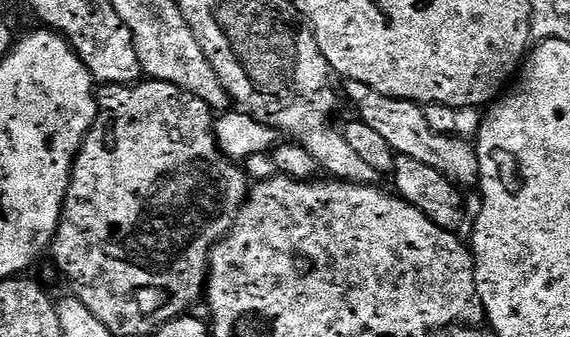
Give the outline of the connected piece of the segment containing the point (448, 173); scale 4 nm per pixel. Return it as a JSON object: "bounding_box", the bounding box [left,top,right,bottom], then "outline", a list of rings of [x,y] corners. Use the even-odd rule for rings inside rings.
{"bounding_box":[343,80,479,190],"outline":[[[343,80],[343,92],[349,103],[355,107],[354,115],[365,122],[395,151],[396,156],[417,158],[417,162],[425,162],[425,166],[433,166],[443,177],[463,190],[471,190],[479,183],[479,156],[470,139],[458,136],[442,136],[429,126],[424,109],[411,100],[389,98],[385,94],[377,94],[373,86],[365,86],[365,82]]]}

